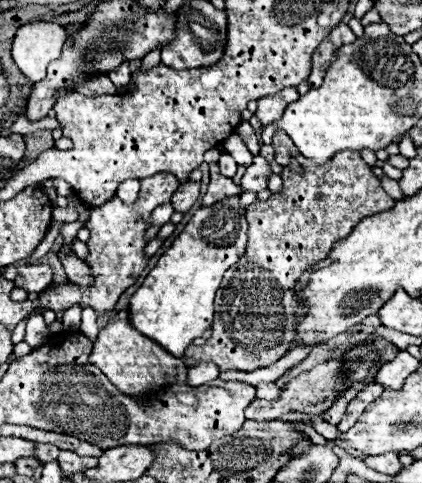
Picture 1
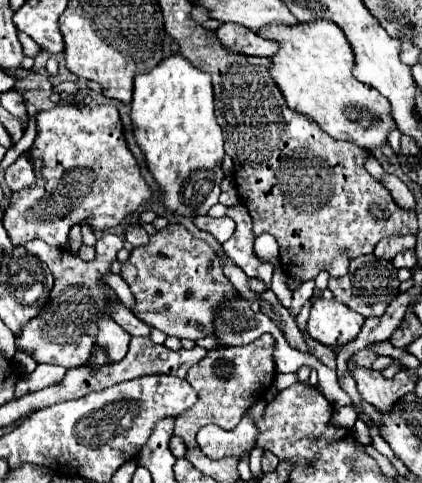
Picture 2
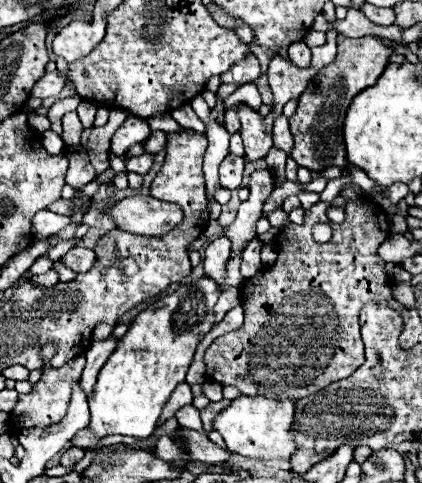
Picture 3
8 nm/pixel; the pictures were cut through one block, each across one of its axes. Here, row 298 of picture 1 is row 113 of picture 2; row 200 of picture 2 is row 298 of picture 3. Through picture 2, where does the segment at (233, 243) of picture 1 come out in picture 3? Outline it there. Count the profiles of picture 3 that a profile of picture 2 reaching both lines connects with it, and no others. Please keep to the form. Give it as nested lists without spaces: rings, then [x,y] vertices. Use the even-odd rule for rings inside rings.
[[[200,278],[188,286],[180,286],[172,296],[166,296],[166,298],[154,302],[152,306],[148,306],[144,312],[140,312],[136,316],[130,330],[118,342],[118,348],[100,368],[98,380],[94,386],[94,394],[92,394],[92,398],[88,398],[88,404],[90,404],[88,428],[96,438],[118,434],[118,436],[130,436],[134,440],[142,440],[142,438],[150,438],[154,434],[162,408],[170,400],[174,388],[186,380],[186,372],[192,364],[194,350],[212,328],[216,302],[218,302],[216,282],[212,278]]]

